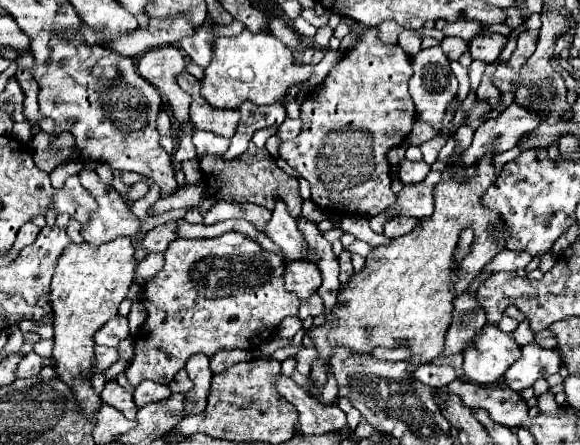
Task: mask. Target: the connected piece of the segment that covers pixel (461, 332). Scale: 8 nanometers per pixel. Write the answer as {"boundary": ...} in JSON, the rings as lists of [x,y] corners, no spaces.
{"boundary":[[[468,293],[454,299],[454,315],[452,325],[446,333],[446,347],[442,355],[452,355],[464,351],[466,345],[470,345],[470,339],[482,331],[486,325],[486,315],[476,303],[476,299]]]}

